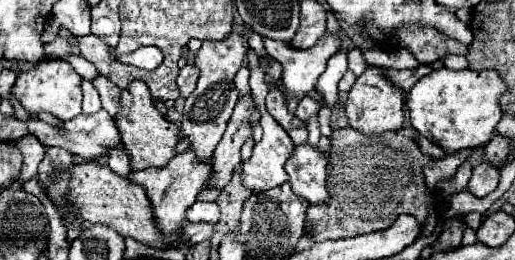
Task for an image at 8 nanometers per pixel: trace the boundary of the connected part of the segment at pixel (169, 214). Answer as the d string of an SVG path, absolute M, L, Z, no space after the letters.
M191 149L175 155L165 167L147 167L141 171L131 171L127 179L135 185L141 185L147 191L149 201L153 203L153 213L159 229L169 235L185 223L185 209L191 207L203 187L209 185L213 177L213 165L211 159L199 159Z

